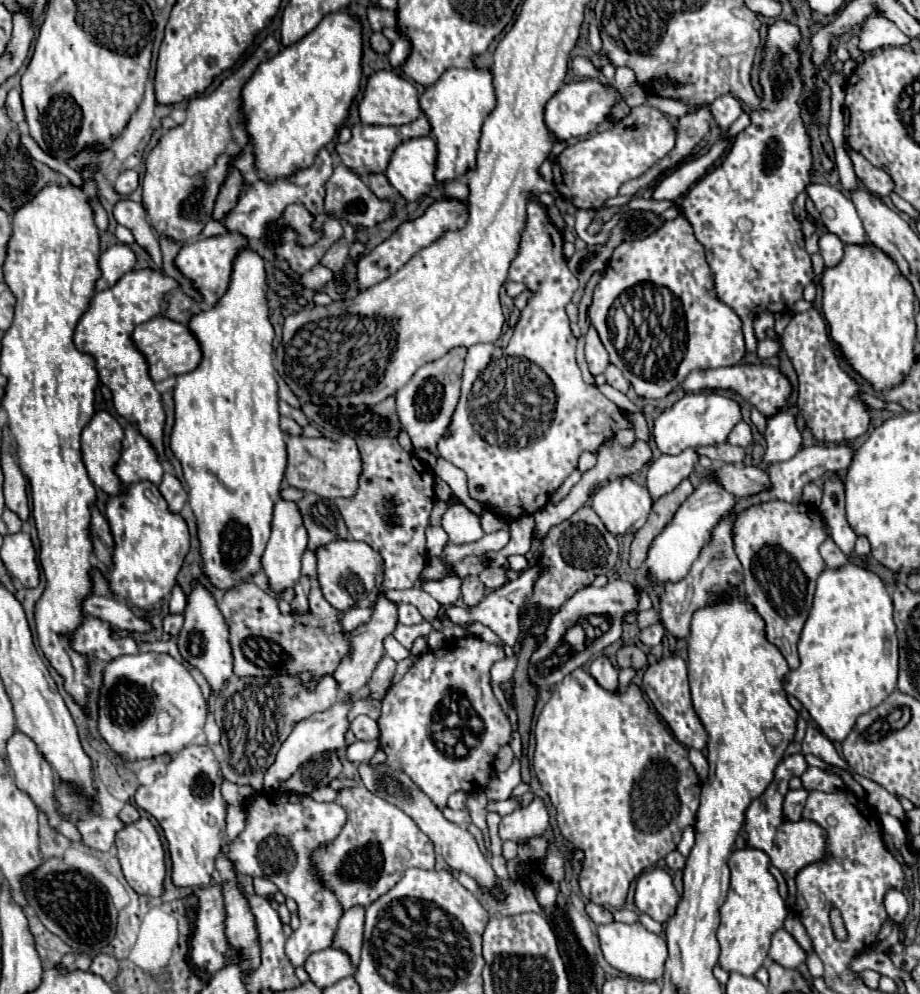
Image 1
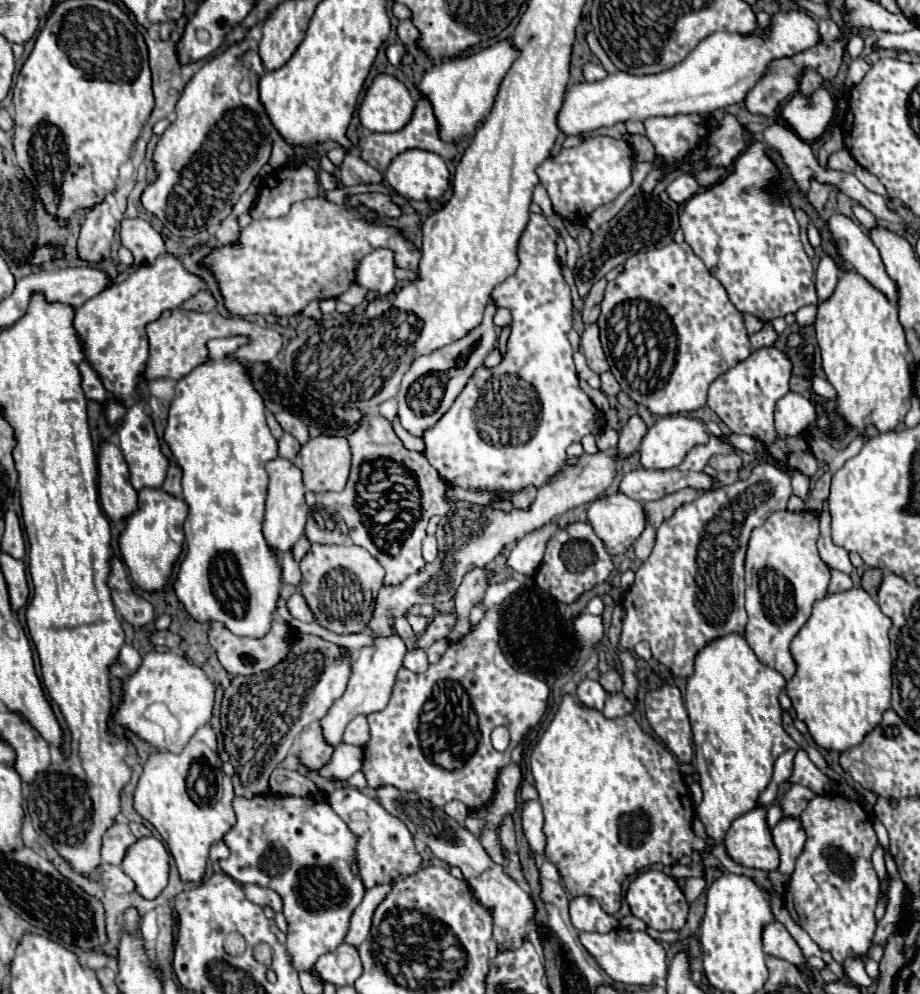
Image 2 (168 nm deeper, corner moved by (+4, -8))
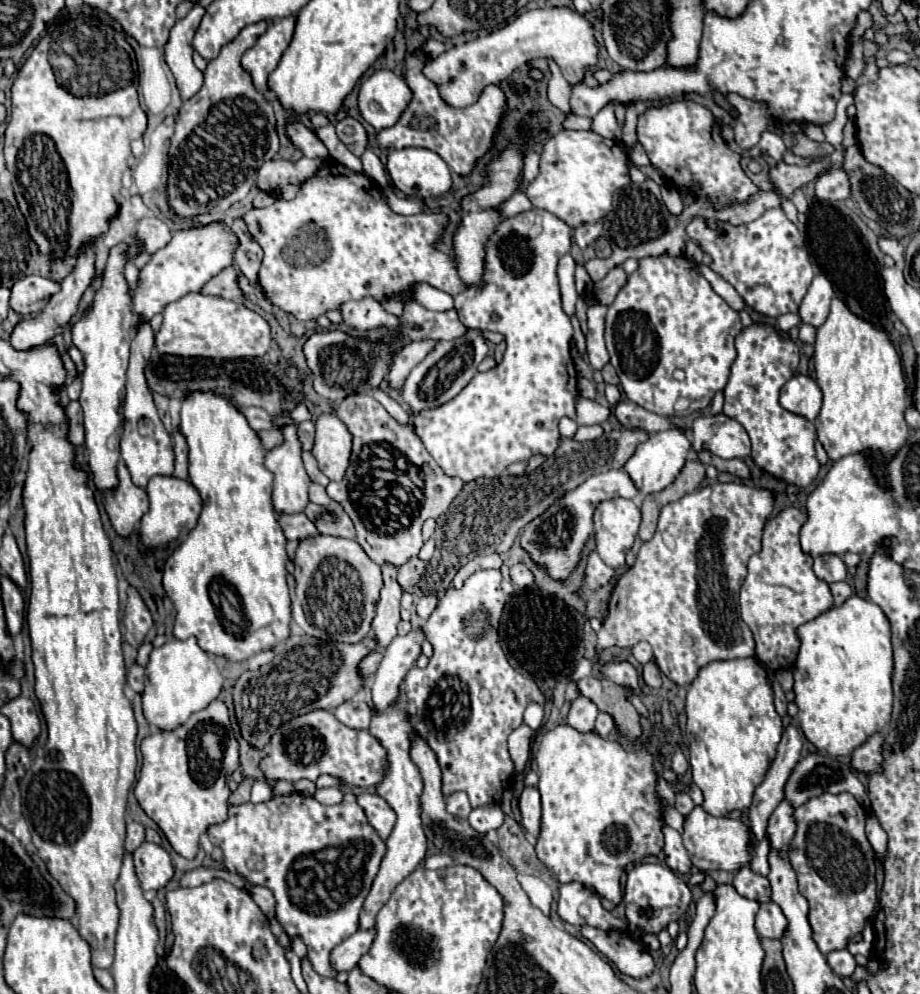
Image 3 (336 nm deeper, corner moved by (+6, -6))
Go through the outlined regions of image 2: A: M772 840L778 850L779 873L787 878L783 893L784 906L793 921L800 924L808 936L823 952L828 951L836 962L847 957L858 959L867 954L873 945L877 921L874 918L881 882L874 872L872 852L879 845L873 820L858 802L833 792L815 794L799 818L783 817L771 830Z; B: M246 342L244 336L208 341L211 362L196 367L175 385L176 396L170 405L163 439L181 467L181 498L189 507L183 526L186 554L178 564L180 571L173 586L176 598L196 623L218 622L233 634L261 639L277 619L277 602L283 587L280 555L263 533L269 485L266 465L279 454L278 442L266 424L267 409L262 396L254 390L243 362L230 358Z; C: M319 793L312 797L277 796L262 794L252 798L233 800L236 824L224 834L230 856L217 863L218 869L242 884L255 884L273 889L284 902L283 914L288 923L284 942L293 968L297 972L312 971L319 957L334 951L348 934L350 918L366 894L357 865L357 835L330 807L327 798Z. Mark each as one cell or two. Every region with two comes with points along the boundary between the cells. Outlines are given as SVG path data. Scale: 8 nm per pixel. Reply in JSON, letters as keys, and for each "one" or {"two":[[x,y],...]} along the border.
{"A":{"two":[[799,818],[805,833],[805,841],[788,879]]},"B":"one","C":"one"}

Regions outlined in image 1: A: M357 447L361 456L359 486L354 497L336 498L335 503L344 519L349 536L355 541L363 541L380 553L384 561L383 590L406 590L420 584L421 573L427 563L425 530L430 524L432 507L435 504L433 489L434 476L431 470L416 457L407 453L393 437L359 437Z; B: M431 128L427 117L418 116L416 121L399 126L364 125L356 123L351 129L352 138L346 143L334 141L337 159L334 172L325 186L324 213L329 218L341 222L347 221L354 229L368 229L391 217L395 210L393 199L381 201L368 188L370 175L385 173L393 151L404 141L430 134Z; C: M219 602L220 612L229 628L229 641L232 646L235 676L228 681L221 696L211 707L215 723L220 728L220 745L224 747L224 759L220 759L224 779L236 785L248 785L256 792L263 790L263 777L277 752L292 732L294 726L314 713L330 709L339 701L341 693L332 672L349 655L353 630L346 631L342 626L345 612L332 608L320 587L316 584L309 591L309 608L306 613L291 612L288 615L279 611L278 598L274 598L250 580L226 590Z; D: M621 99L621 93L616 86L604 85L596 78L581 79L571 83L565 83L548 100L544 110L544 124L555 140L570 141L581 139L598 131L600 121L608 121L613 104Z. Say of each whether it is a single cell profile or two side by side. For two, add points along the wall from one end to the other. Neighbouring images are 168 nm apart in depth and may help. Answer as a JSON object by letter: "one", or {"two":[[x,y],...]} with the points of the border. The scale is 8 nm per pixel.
{"A":"one","B":{"two":[[337,161],[341,161],[355,174],[366,180]]},"C":{"two":[[235,676],[289,674],[307,689],[313,689],[323,676],[330,676]]},"D":"one"}

